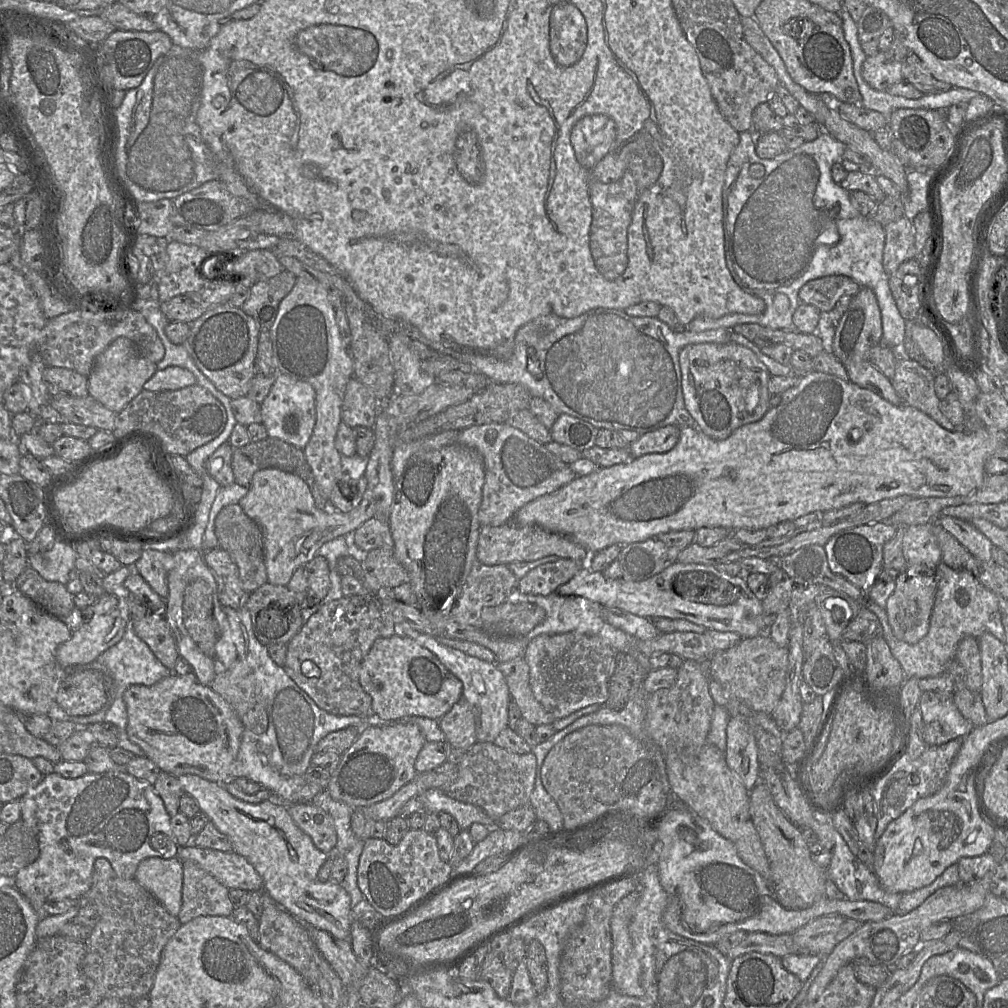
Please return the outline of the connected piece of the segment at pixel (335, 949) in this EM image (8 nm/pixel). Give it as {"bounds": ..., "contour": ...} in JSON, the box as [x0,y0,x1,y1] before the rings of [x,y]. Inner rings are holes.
{"bounds":[306,926,357,987],"contour":[[[306,926],[306,928],[318,951],[337,973],[344,987],[350,984],[357,963],[351,941],[337,939],[315,927]]]}

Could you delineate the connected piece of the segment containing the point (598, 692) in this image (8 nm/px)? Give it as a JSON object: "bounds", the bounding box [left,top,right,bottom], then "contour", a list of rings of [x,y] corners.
{"bounds":[525,632,617,720],"contour":[[[576,632],[542,634],[527,642],[525,660],[536,700],[556,720],[592,704],[604,706],[608,684],[616,666],[617,652],[598,636]]]}

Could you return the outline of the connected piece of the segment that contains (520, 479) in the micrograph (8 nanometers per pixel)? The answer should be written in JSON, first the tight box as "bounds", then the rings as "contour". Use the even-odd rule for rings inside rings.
{"bounds":[456,423,577,527],"contour":[[[489,423],[464,428],[459,431],[456,444],[477,451],[483,458],[485,482],[478,511],[481,527],[500,526],[509,522],[513,515],[530,501],[560,489],[577,477],[570,466],[547,450],[544,444],[507,423]]]}

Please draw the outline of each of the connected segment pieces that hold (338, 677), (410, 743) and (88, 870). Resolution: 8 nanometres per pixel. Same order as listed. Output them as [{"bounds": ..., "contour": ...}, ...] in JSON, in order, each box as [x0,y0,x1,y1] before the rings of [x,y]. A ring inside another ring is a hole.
[{"bounds":[284,592,399,717],"contour":[[[389,592],[366,593],[364,595],[343,596],[323,605],[317,613],[308,618],[301,630],[287,644],[284,664],[286,674],[322,710],[337,716],[368,717],[372,711],[372,698],[359,681],[363,659],[378,638],[388,638],[399,632],[385,600],[393,600]]]},{"bounds":[330,721,425,809],"contour":[[[411,721],[362,728],[352,746],[342,754],[336,770],[330,773],[330,796],[354,809],[390,798],[416,778],[415,761],[425,743],[419,727]]]},{"bounds":[13,768,179,915],"contour":[[[124,768],[104,773],[90,773],[78,778],[64,778],[52,772],[20,798],[21,819],[38,836],[40,854],[36,861],[13,877],[14,886],[41,915],[41,905],[48,901],[83,897],[91,887],[95,860],[108,860],[122,879],[133,879],[139,863],[149,857],[175,858],[179,846],[171,827],[171,816],[154,786],[127,773]]]}]

